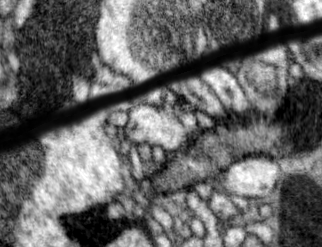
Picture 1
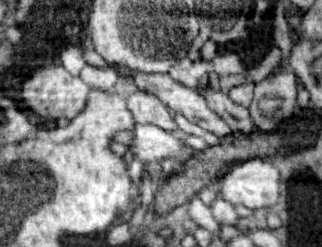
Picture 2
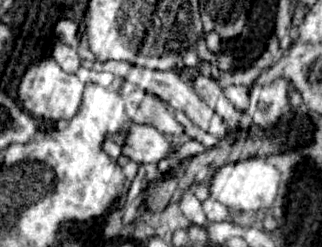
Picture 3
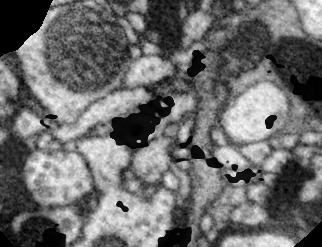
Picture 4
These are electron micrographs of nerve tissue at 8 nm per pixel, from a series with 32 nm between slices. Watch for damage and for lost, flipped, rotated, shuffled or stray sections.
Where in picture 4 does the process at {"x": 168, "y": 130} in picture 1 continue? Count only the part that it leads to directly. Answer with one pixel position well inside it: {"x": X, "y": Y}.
{"x": 149, "y": 163}

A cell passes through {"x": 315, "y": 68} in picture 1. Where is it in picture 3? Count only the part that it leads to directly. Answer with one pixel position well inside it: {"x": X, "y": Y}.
{"x": 316, "y": 71}

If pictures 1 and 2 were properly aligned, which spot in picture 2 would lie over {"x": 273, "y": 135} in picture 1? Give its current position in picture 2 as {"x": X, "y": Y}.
{"x": 276, "y": 145}

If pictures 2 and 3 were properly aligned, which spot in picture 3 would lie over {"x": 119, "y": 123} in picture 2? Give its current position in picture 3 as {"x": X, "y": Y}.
{"x": 118, "y": 123}

